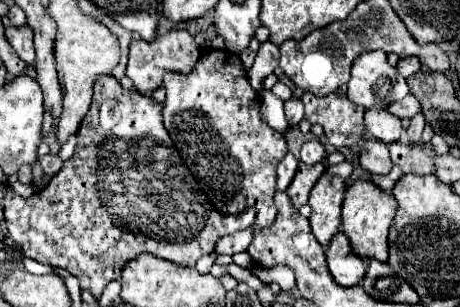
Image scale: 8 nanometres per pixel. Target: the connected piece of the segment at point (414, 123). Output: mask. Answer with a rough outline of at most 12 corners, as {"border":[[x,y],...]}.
{"border":[[415,114],[407,128],[407,136],[411,142],[421,140],[423,114]]}

